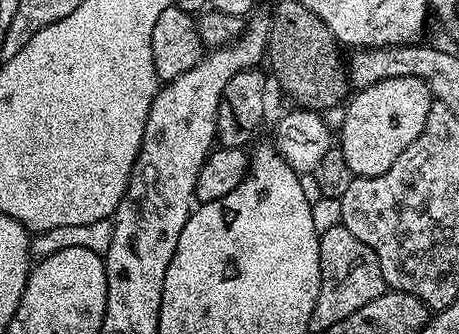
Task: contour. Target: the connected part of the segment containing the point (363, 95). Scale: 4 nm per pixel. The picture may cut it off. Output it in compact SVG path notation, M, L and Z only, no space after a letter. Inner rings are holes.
M391 77L370 87L360 88L344 104L339 147L349 166L349 175L366 179L379 177L395 165L399 153L423 133L427 113L435 102L429 87L415 77ZM357 94L357 96L355 96ZM353 99L353 100L352 100Z

